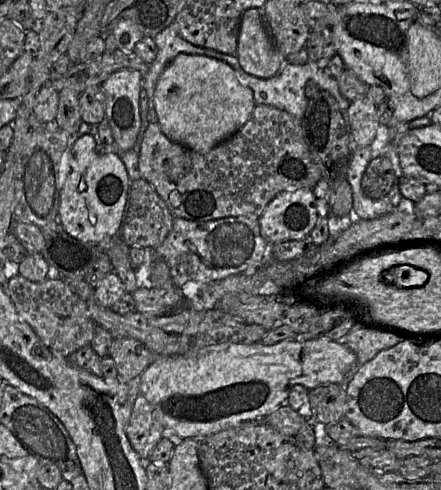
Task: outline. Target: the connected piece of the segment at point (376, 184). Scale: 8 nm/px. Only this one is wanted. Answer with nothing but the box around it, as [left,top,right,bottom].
[361,156,395,199]

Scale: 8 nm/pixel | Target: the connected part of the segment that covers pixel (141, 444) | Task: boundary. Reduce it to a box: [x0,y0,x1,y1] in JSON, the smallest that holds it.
[126,394,163,462]

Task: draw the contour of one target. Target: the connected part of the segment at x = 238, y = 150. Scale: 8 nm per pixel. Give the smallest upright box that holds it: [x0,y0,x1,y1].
[138,104,322,222]

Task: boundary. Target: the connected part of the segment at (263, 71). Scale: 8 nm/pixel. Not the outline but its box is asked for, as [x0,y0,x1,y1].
[236,8,286,79]

